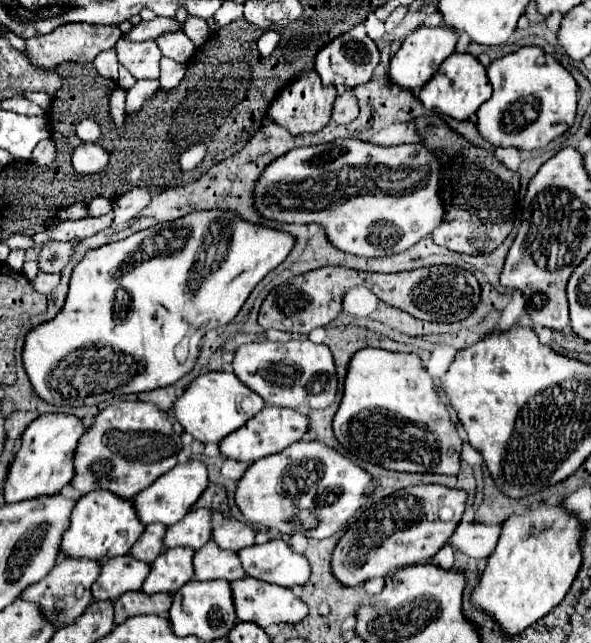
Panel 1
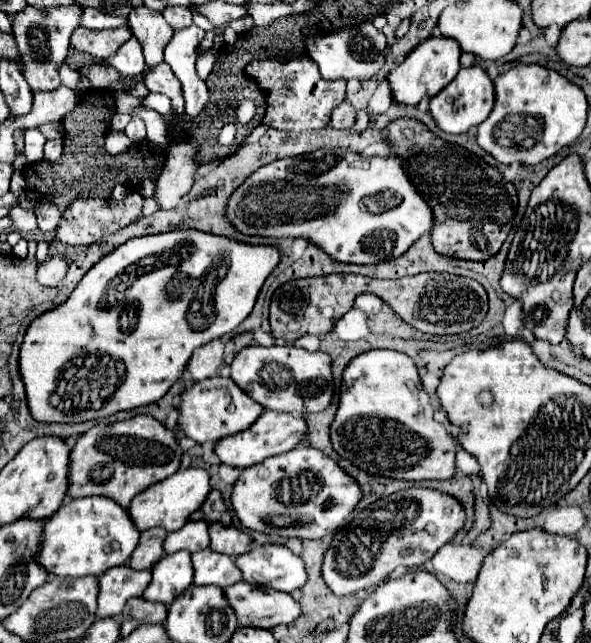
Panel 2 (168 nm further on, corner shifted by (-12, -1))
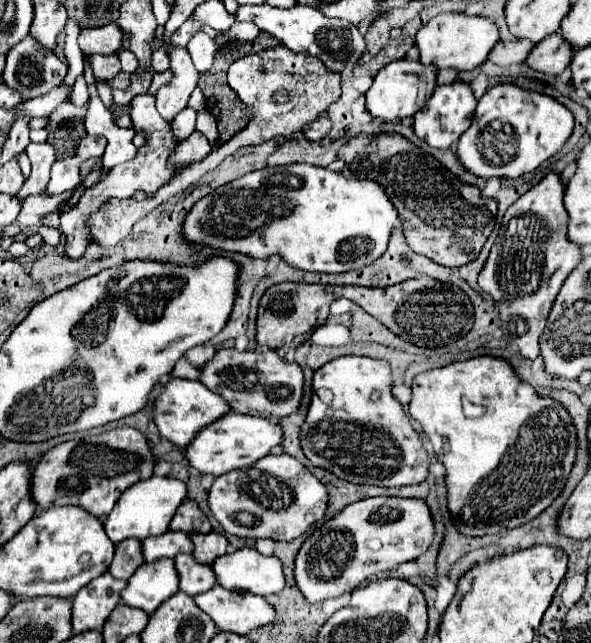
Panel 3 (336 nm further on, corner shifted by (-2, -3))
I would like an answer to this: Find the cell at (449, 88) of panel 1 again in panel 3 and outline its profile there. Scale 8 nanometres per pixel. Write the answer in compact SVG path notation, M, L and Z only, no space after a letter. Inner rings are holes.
M454 81L448 85L438 85L426 107L422 107L414 115L414 131L420 139L424 139L428 145L438 147L438 149L450 149L454 141L460 139L460 135L470 127L472 115L476 111L476 97L470 89L468 83L464 81Z

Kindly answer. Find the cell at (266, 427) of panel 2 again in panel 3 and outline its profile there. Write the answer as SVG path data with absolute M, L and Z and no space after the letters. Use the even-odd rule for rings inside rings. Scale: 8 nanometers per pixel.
M228 413L220 419L220 423L212 423L210 427L204 427L194 437L194 441L186 449L186 457L190 459L190 465L200 473L210 473L218 477L232 469L254 465L258 459L268 455L272 447L280 445L282 439L284 439L284 431L278 423L272 423L262 417L252 417L252 415Z

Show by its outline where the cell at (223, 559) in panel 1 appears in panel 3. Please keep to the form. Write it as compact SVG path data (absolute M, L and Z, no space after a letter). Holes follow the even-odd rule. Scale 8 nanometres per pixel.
M180 553L174 557L174 563L176 563L178 575L180 575L180 591L184 591L192 597L212 589L218 583L216 575L212 571L212 565L198 563L192 555Z

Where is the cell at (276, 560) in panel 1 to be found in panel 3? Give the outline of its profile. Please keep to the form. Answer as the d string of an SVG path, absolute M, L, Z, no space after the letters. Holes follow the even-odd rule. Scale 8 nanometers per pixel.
M242 547L236 553L230 555L222 555L214 561L212 565L216 579L222 587L230 589L230 591L248 591L254 595L276 595L284 589L286 579L284 579L284 571L282 571L282 561L278 557L266 557L262 553L258 553L254 547Z

